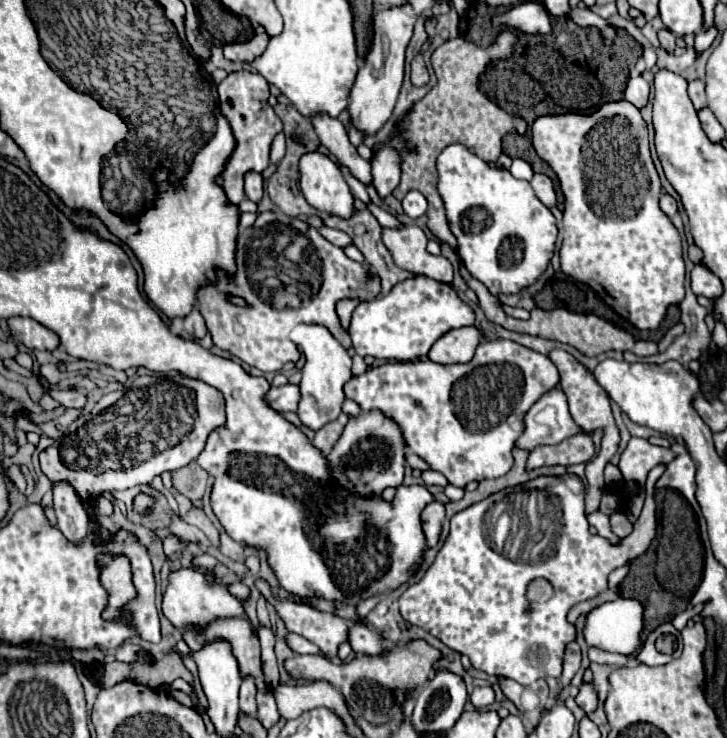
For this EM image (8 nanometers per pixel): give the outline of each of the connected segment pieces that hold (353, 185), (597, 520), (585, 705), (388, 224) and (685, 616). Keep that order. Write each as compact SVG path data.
M339 164L339 168L341 168L341 172L343 172L343 176L345 176L345 180L347 180L349 188L351 188L351 192L353 192L353 196L359 198L359 200L363 200L363 202L369 202L369 194L365 190L365 186L349 172L349 168L345 168L343 164Z
M591 512L589 516L587 516L587 520L589 520L589 524L591 526L595 526L597 528L597 534L599 536L603 536L603 538L607 538L607 540L611 540L613 544L617 544L617 536L611 532L611 528L609 528L609 516L607 514L603 514L603 512Z
M581 682L579 694L577 694L575 702L577 702L579 708L583 708L587 714L591 714L591 712L597 708L597 692L595 692L595 688L593 688L591 682Z
M373 202L367 205L367 209L376 217L381 226L385 226L385 228L403 228L403 224L393 214L389 214Z
M698 604L693 608L685 610L685 612L681 612L681 614L677 614L677 616L673 618L673 626L675 626L677 630L683 630L685 624L687 624L687 620L691 620L695 615L699 615L703 608L704 604Z

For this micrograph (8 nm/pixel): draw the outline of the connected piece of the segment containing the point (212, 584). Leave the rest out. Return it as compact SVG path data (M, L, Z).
M183 566L169 572L169 584L163 594L161 612L181 632L185 632L185 628L205 628L209 620L219 620L219 618L241 616L243 620L249 620L243 602L237 600L237 596L233 596L229 588L215 578L215 574L203 572L199 568L183 568Z

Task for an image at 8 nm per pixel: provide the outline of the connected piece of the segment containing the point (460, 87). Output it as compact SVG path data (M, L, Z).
M501 32L493 46L479 48L465 38L447 40L431 54L431 64L437 76L437 84L427 92L421 100L413 102L411 108L399 118L401 134L387 138L383 144L375 146L375 152L383 146L391 146L397 150L401 160L401 182L393 190L393 196L401 200L409 190L419 190L429 200L429 230L449 246L457 248L455 236L449 232L443 200L437 194L437 168L435 160L439 152L455 142L465 144L471 152L475 152L485 162L497 162L501 154L501 138L511 130L521 130L525 126L523 120L509 116L497 104L493 104L487 96L483 96L477 88L479 74L485 70L489 60L511 56L513 42L517 36L513 32Z

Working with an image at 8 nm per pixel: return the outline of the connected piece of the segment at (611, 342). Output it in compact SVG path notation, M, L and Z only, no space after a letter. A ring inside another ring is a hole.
M461 268L461 274L463 278L467 280L469 288L475 290L475 294L479 296L479 306L483 308L485 316L507 328L507 330L513 330L513 332L521 332L521 334L529 334L529 336L541 336L541 338L547 338L547 340L557 340L557 342L563 342L563 344L569 344L573 348L577 348L581 354L585 356L599 356L607 350L629 350L637 356L651 356L657 352L657 344L655 342L647 342L647 340L635 340L629 332L613 326L611 322L595 316L595 314L573 314L573 312L567 312L565 308L557 308L557 310L541 310L541 308L533 308L531 310L531 318L529 320L515 320L511 316L507 316L499 306L497 306L497 296L489 294L489 290L475 278L469 276L469 272L465 268Z

